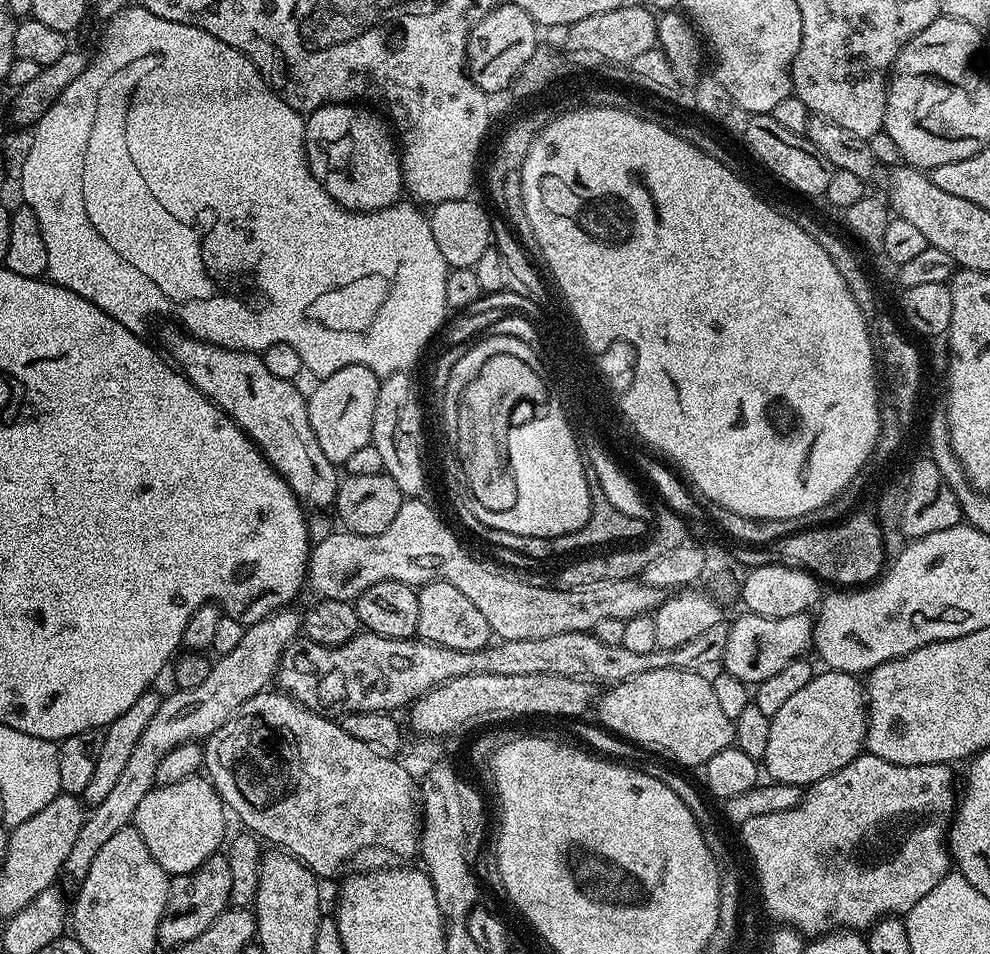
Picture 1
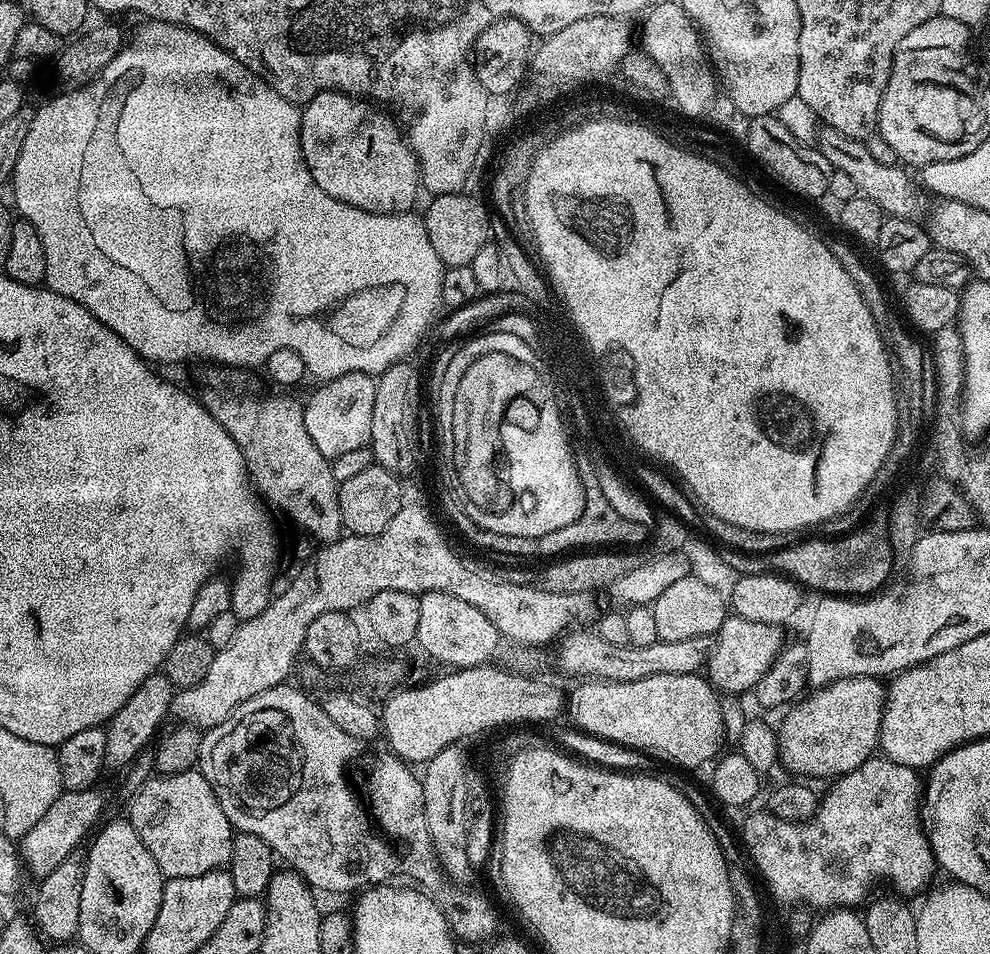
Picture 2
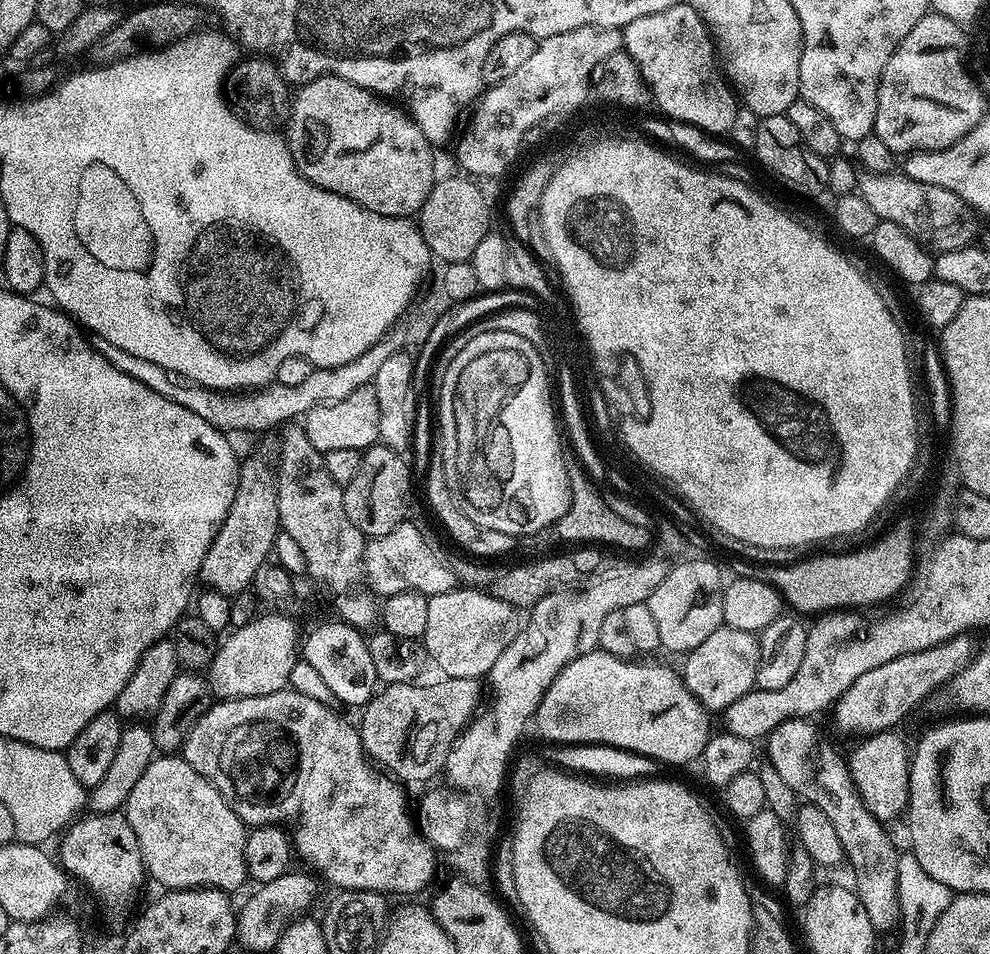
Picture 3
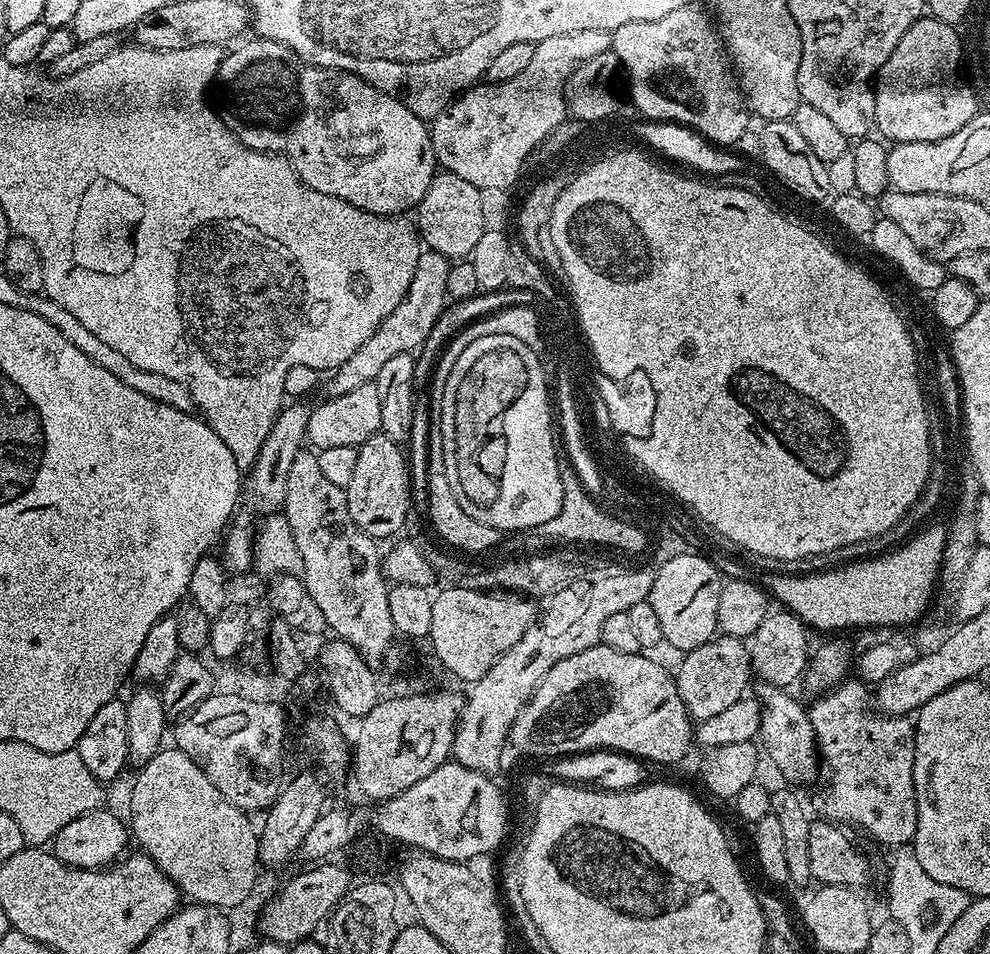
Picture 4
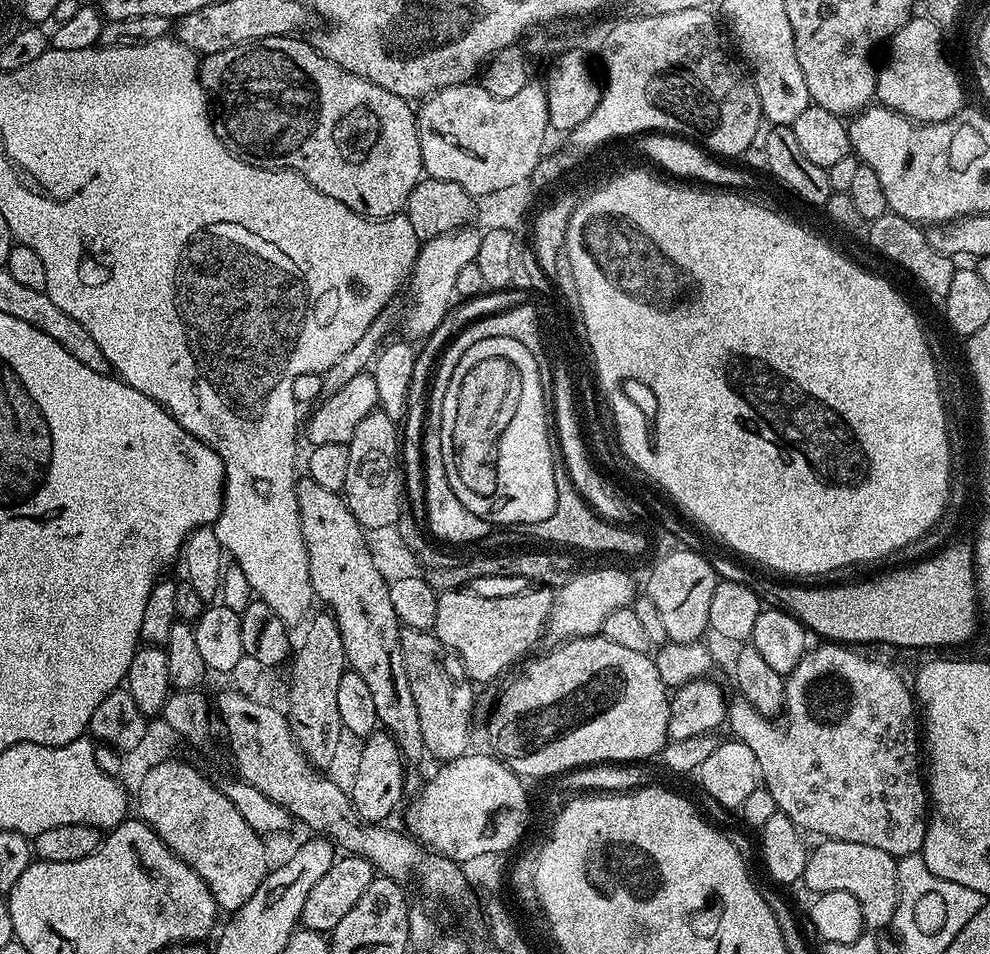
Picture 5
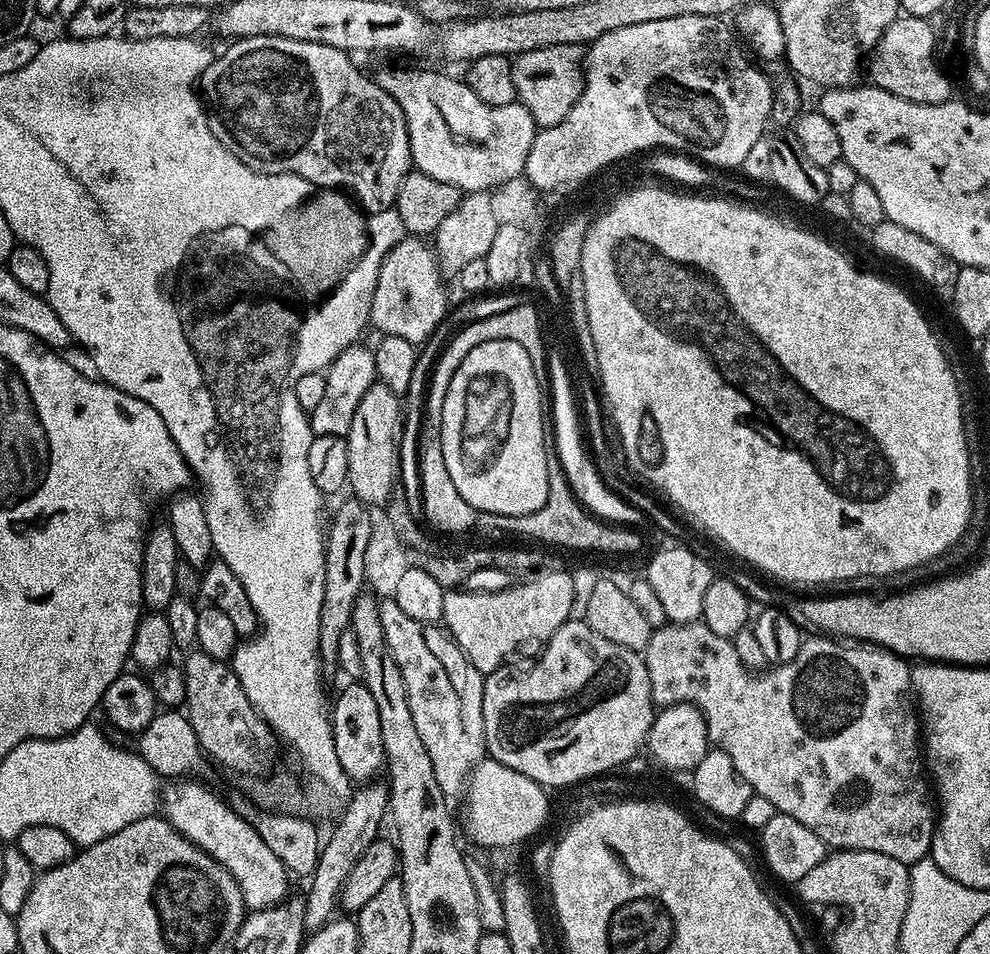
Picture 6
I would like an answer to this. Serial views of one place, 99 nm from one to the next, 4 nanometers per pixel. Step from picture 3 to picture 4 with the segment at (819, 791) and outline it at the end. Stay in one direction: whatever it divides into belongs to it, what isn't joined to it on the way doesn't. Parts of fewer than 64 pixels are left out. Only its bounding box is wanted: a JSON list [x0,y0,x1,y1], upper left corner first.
[754,682,822,785]

